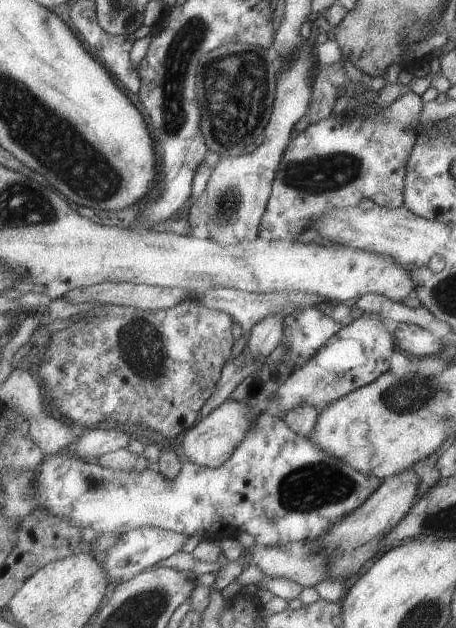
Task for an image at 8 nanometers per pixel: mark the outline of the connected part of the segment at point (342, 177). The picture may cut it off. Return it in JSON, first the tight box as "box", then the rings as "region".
{"box":[258,92,422,246],"region":[[[408,92],[388,107],[368,104],[367,108],[348,109],[338,115],[311,123],[297,137],[290,140],[284,150],[276,177],[273,181],[266,213],[260,222],[258,237],[268,240],[297,241],[321,246],[333,246],[330,238],[319,234],[314,228],[315,218],[335,209],[356,207],[362,199],[372,199],[376,206],[399,208],[404,201],[406,164],[417,140],[419,120],[422,113],[421,95]]]}

